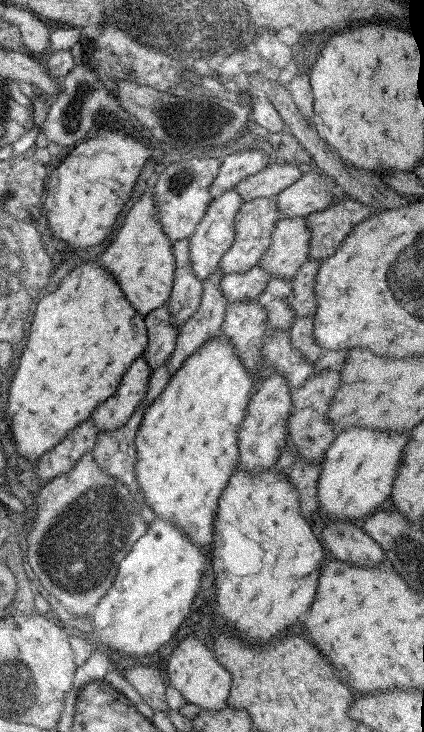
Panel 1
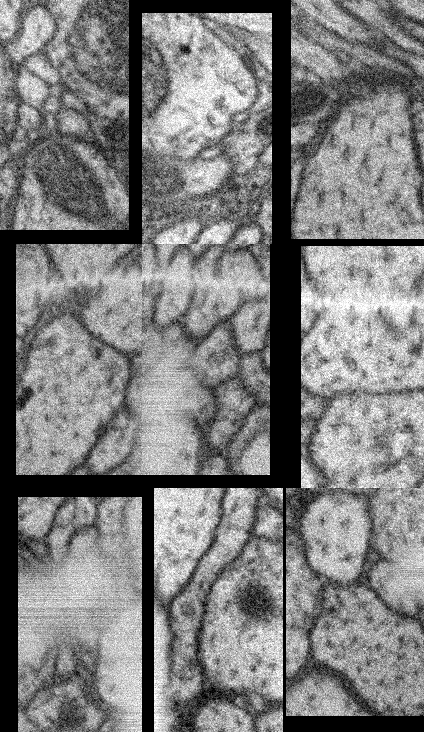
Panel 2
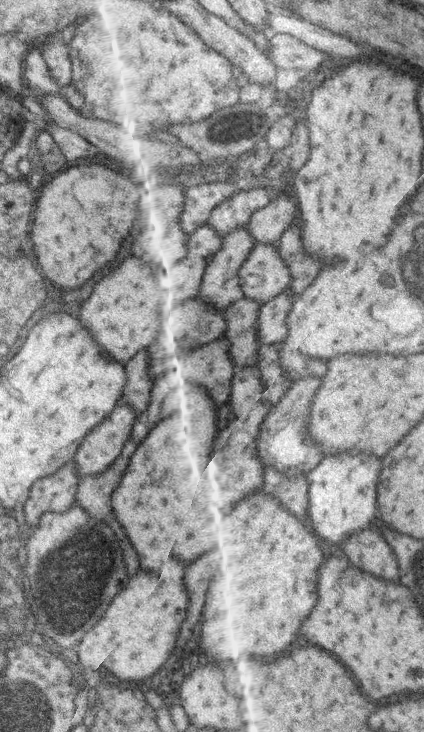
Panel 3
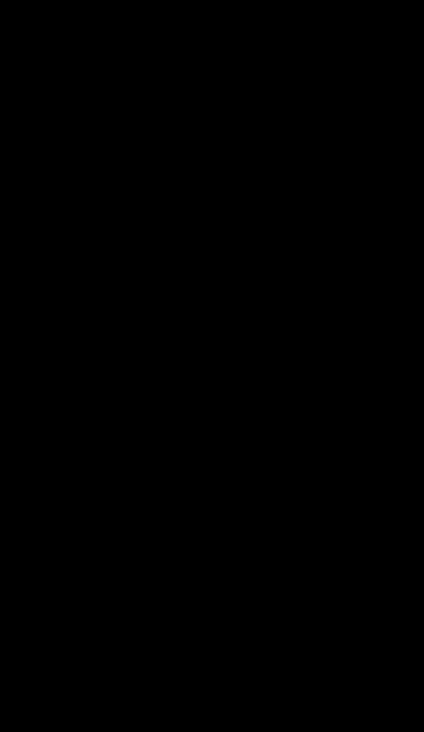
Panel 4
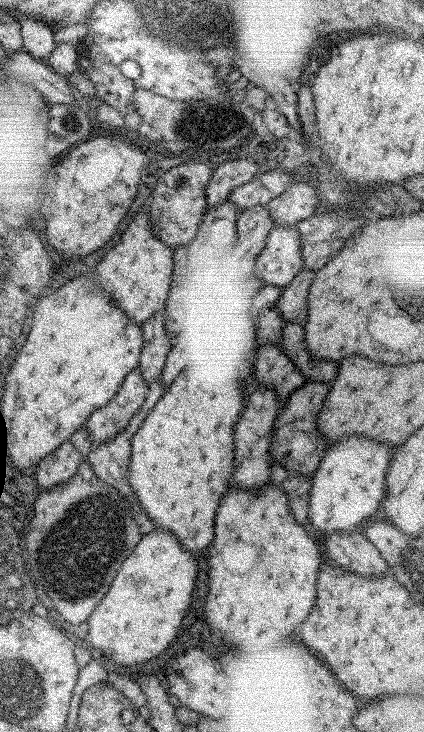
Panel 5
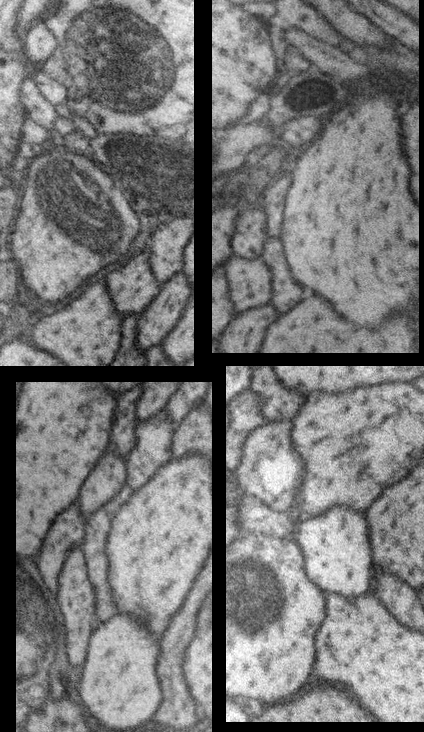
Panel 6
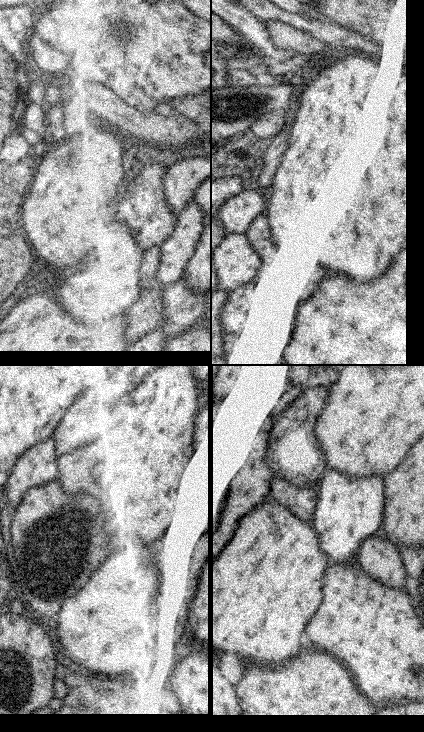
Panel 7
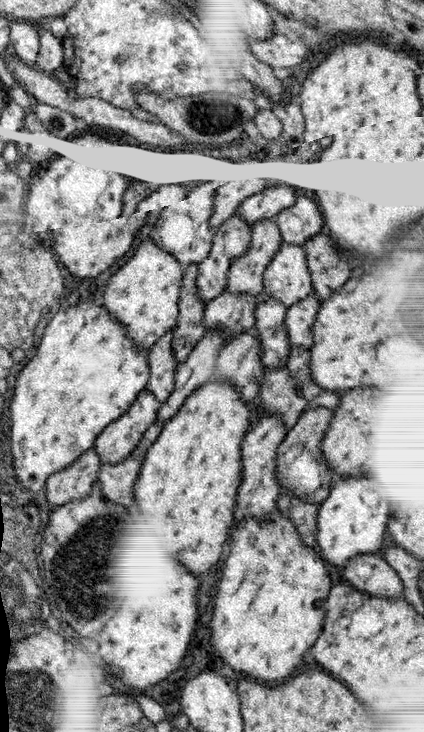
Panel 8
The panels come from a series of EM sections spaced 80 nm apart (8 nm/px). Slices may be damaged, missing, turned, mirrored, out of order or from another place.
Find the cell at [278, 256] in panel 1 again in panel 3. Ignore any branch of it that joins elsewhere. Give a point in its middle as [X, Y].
[264, 273]

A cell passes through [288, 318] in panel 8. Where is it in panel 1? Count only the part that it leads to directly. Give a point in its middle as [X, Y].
[302, 305]

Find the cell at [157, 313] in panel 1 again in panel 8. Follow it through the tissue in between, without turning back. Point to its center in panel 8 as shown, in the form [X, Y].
[162, 366]

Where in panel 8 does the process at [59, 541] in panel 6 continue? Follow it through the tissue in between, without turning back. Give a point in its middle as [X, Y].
[74, 483]

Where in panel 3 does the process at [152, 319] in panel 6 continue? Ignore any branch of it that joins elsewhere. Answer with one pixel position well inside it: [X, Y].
[182, 277]

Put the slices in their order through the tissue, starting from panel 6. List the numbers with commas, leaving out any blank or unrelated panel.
6, 2, 7, 3, 8, 5, 1

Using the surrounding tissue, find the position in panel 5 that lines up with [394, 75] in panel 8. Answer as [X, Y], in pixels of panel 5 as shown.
[407, 84]

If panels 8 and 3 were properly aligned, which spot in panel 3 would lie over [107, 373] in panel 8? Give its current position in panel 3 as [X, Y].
[89, 378]

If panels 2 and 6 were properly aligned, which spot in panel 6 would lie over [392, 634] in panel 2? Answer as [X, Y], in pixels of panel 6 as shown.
[396, 641]

